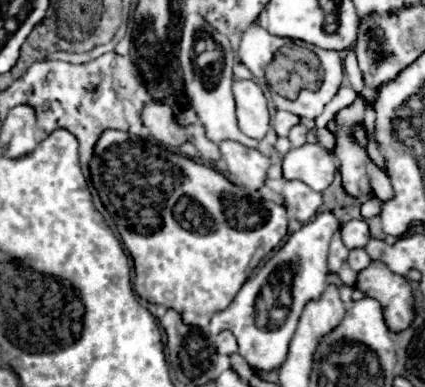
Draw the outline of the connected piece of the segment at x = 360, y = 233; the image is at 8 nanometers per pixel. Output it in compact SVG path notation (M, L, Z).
M351 220L351 222L343 224L341 226L341 236L343 236L343 244L349 250L363 248L369 242L369 238L371 238L365 220Z

